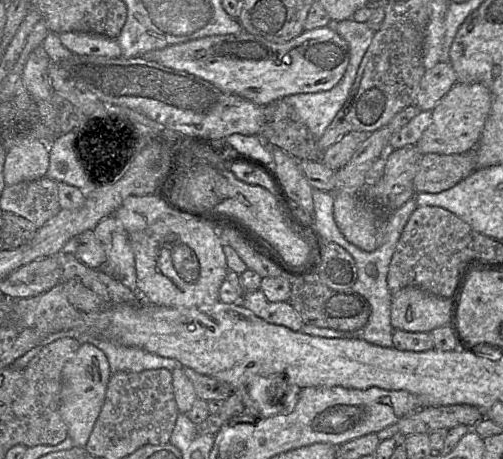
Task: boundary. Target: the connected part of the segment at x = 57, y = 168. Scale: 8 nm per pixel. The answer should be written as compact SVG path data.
M70 131L64 135L56 138L52 143L49 144L49 168L46 177L58 182L66 183L68 185L79 188L82 192L87 193L92 191L94 185L92 185L85 173L85 162L78 156L74 145L77 140L79 133L83 131Z

